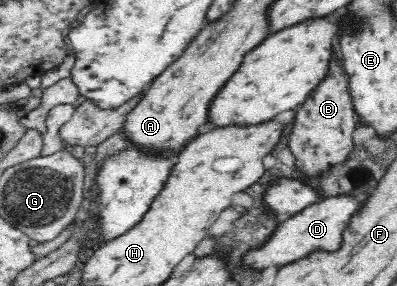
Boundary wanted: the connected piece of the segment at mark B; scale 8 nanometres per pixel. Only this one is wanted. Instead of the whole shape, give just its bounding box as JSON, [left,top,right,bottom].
[288,51,358,179]

